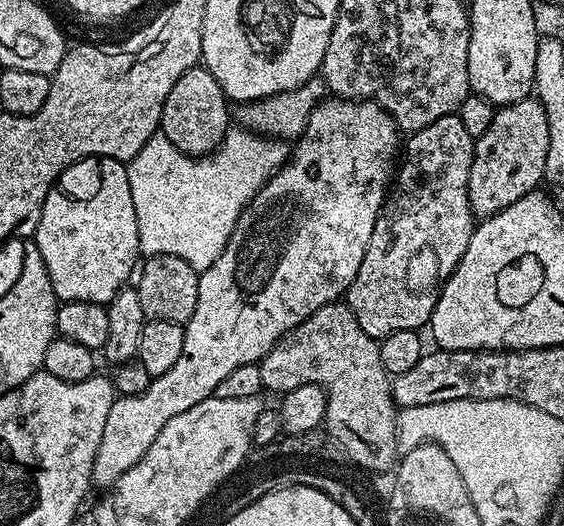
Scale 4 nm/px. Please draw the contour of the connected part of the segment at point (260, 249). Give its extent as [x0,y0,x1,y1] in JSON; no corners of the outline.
[92,96,401,487]

